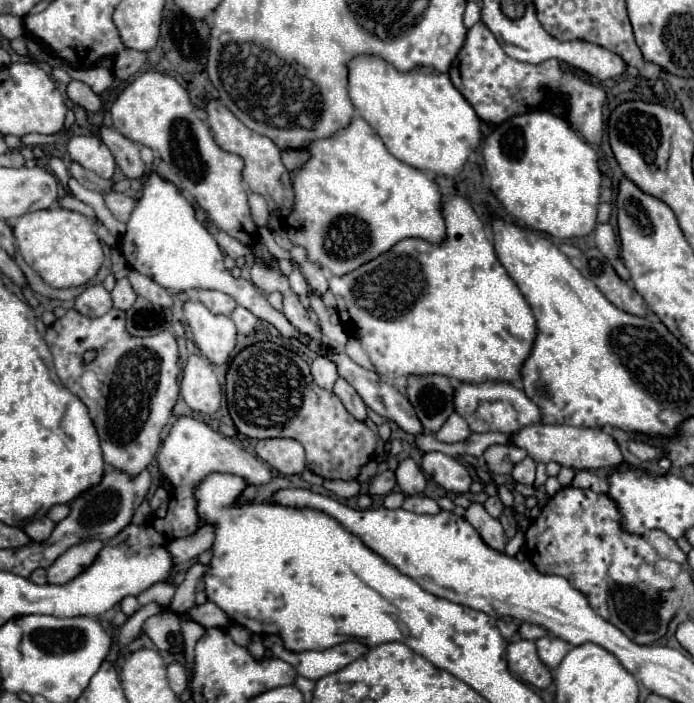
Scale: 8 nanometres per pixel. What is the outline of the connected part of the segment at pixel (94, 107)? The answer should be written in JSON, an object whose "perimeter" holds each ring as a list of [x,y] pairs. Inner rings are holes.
{"perimeter":[[[70,81],[66,85],[66,95],[72,103],[80,105],[82,109],[86,111],[92,111],[92,113],[98,113],[100,107],[102,107],[102,99],[98,93],[94,93],[86,83],[82,81]]]}

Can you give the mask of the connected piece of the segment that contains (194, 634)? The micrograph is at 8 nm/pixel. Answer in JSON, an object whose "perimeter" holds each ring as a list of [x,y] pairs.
{"perimeter":[[[186,613],[178,615],[178,619],[180,619],[180,625],[182,625],[182,633],[188,639],[188,643],[186,643],[186,667],[188,667],[190,673],[194,673],[194,647],[196,647],[198,639],[206,633],[206,627],[196,623],[194,619],[190,619]]]}

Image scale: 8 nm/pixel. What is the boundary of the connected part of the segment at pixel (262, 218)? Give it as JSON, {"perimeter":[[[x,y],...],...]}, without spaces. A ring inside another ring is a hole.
{"perimeter":[[[250,193],[248,201],[250,201],[250,209],[252,209],[252,221],[256,223],[256,227],[268,227],[270,213],[268,213],[266,199],[256,195],[256,193]]]}

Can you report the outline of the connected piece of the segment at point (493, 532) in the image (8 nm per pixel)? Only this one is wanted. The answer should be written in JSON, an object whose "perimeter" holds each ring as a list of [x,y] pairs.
{"perimeter":[[[472,503],[468,509],[466,509],[466,521],[478,531],[478,535],[482,537],[482,541],[496,549],[496,551],[504,551],[504,545],[506,545],[506,537],[504,537],[504,529],[500,525],[498,519],[492,519],[484,507],[480,503]]]}

